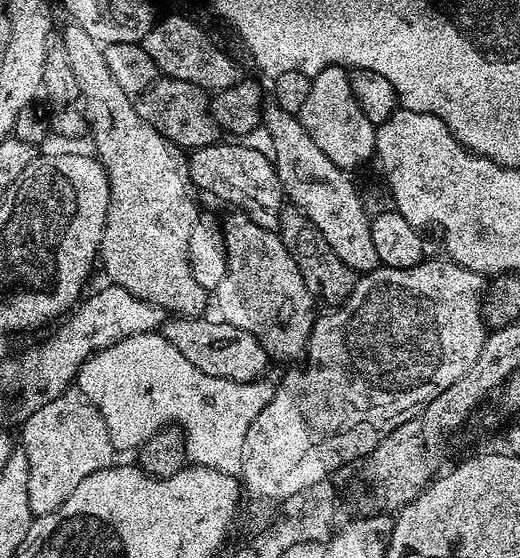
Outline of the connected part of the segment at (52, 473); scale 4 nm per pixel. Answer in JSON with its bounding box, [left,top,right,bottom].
[20,387,115,515]

